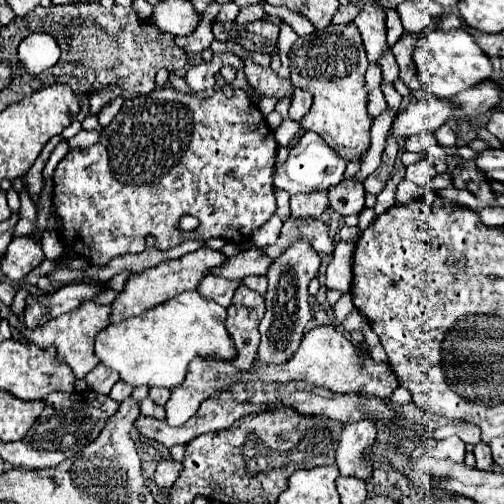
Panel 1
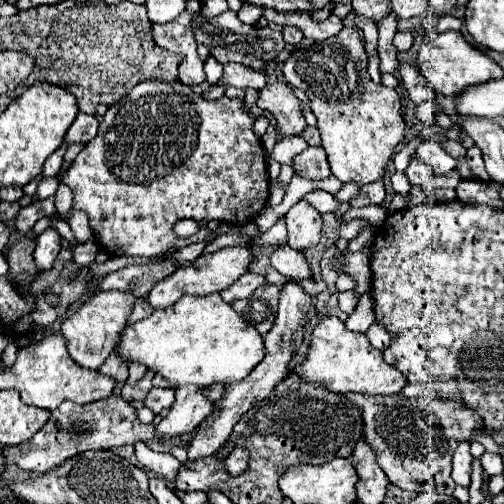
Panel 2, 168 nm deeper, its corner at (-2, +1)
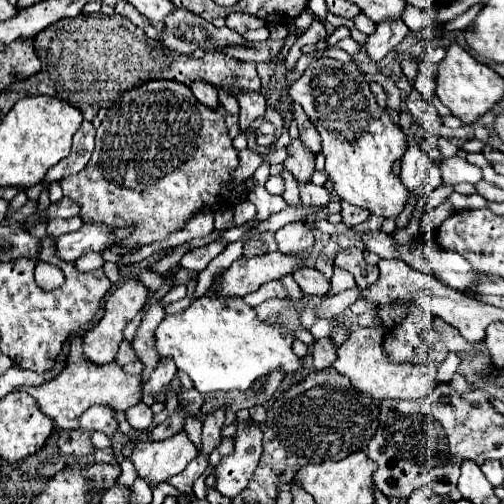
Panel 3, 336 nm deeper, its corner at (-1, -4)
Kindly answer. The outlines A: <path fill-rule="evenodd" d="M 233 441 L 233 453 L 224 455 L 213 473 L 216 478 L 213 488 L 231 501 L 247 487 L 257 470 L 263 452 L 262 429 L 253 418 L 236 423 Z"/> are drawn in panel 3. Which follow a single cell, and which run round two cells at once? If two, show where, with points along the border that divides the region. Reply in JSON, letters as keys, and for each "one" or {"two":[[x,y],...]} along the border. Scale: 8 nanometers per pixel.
{"A":"one"}

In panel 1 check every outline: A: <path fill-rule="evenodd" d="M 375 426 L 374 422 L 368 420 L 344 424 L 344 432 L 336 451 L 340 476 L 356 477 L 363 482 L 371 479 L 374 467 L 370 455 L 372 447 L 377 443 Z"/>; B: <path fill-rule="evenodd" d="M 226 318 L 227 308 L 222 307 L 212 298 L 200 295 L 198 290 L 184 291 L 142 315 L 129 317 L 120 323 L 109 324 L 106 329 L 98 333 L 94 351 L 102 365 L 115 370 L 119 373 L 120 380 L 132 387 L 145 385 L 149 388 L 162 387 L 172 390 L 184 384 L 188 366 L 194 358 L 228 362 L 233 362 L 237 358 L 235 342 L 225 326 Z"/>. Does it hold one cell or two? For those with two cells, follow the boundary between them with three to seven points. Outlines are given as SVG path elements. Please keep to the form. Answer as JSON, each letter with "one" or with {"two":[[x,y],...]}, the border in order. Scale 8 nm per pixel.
{"A":"one","B":"one"}

